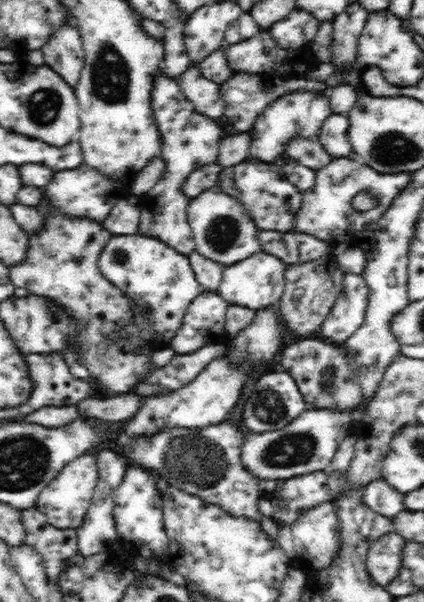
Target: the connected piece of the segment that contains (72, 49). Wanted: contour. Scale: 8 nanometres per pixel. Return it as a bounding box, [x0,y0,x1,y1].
[39,23,85,87]

